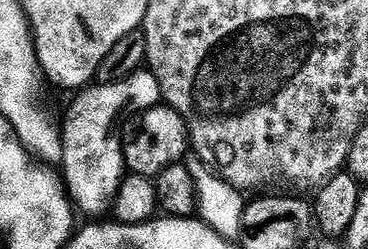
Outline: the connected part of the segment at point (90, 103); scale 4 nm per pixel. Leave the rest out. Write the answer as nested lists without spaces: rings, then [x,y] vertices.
[[[140,68],[128,78],[119,82],[103,82],[88,85],[74,95],[67,115],[62,115],[62,135],[64,158],[61,163],[61,174],[68,187],[75,186],[79,178],[87,187],[83,194],[92,198],[97,205],[103,206],[116,201],[120,183],[125,178],[124,139],[119,139],[115,129],[119,126],[119,117],[130,110],[146,112],[160,105],[163,89],[150,69]]]

